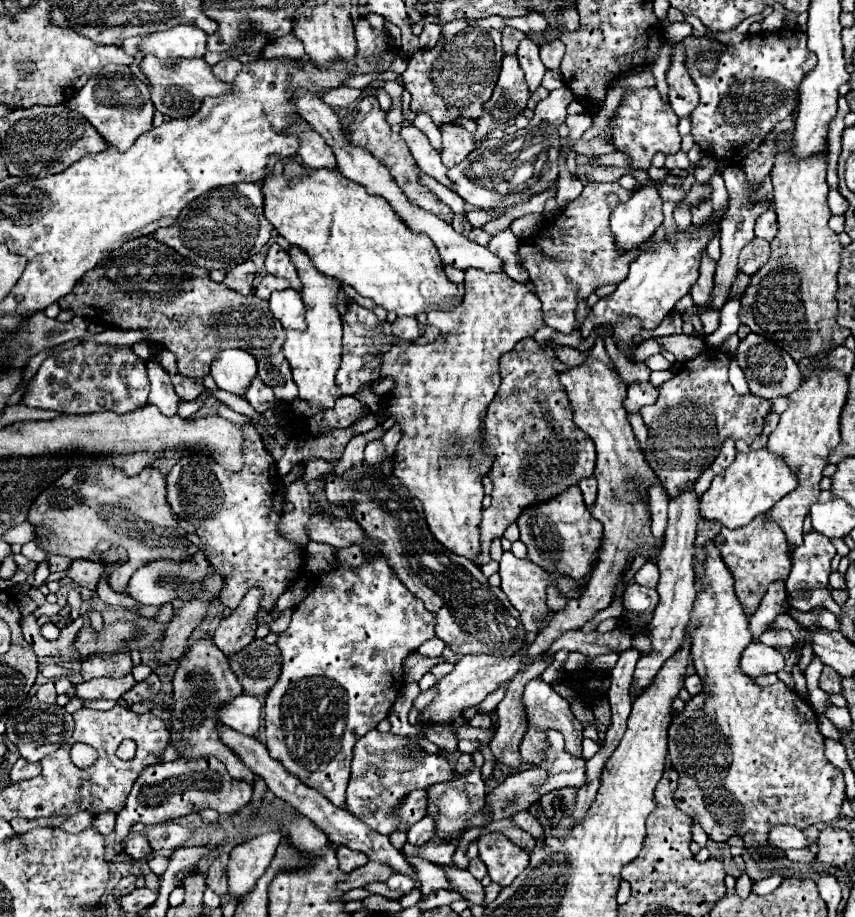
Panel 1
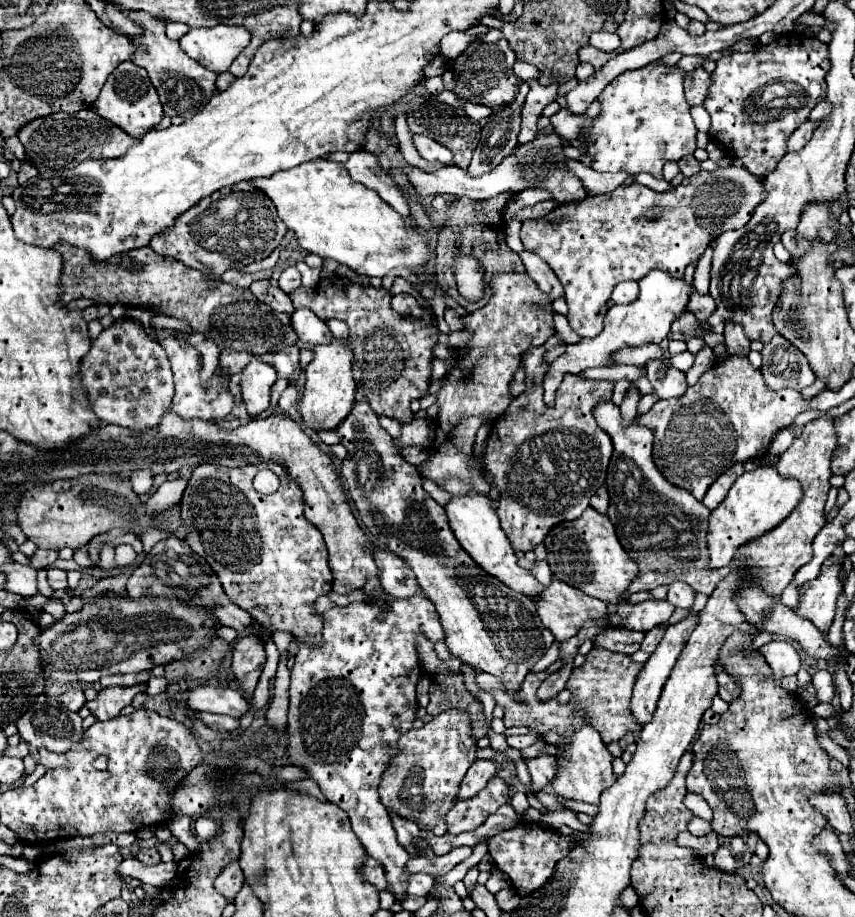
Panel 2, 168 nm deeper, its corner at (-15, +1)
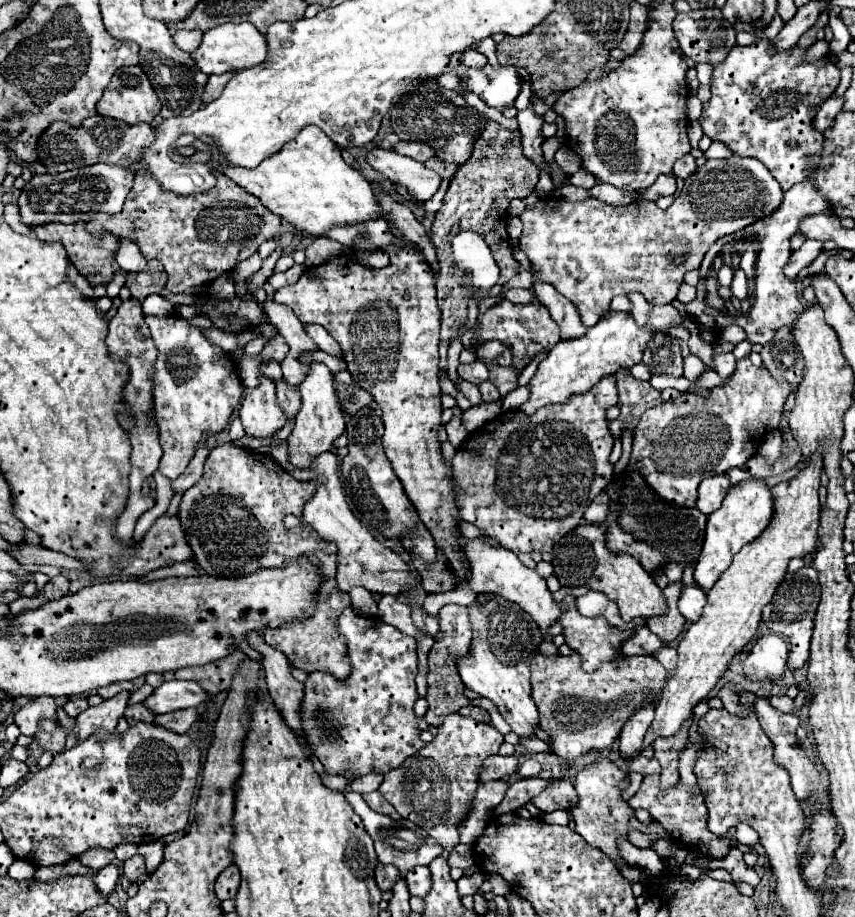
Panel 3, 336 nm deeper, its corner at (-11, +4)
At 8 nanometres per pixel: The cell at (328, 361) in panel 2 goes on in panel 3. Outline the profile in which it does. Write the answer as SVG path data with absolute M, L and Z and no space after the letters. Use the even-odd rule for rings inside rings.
M313 362L311 372L305 382L299 386L301 390L301 410L295 418L295 428L287 438L287 448L291 448L291 464L297 468L307 468L307 460L311 456L319 456L319 452L327 452L345 430L345 414L339 406L331 370L325 364Z

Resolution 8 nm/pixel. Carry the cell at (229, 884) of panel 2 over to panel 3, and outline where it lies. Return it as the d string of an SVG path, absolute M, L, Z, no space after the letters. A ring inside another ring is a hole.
M231 864L229 868L225 868L217 882L215 882L215 894L219 900L227 900L233 898L239 890L239 868L235 864Z

